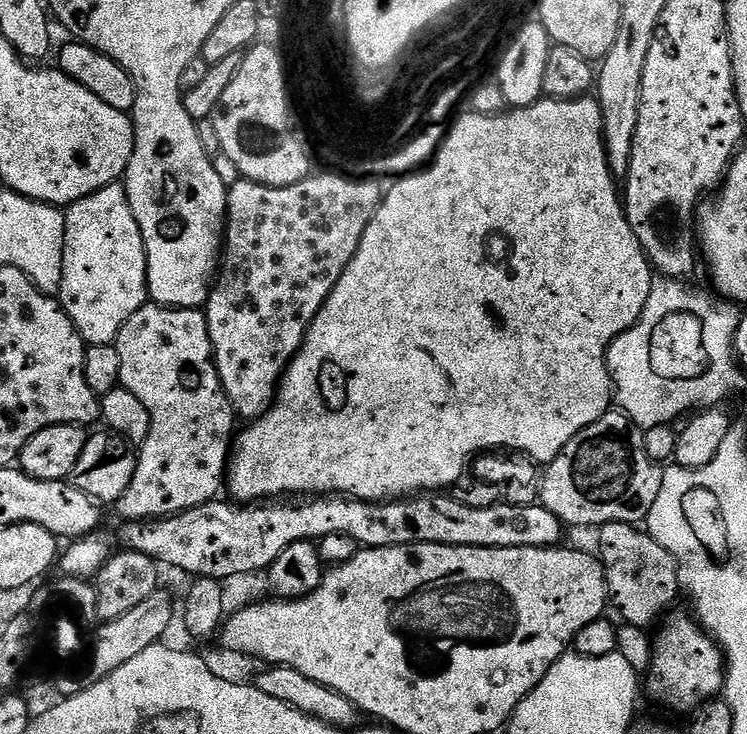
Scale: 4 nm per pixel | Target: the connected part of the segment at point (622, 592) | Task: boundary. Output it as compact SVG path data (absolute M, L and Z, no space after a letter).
M605 524L599 529L598 559L604 568L609 605L621 616L624 624L645 630L661 619L673 607L676 595L681 595L676 560L647 531L635 524Z

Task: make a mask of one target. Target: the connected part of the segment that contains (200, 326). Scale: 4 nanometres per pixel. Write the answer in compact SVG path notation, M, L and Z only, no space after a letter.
M155 302L143 304L137 312L130 314L116 335L115 346L122 361L120 383L138 397L142 406L146 406L150 434L146 442L139 445L134 478L130 486L126 486L126 494L116 501L114 511L124 522L159 520L217 499L226 480L230 449L234 444L234 413L212 360L207 315L199 308L165 308Z

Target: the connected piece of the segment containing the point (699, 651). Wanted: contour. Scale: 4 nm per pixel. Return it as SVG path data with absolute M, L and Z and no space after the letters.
M669 611L663 617L664 629L652 640L652 665L646 673L648 696L672 712L695 713L723 693L726 657L720 645L687 611L676 611Z

